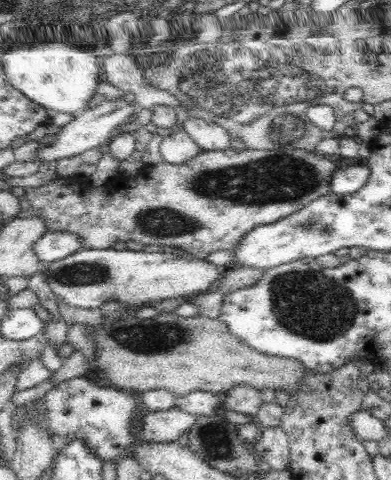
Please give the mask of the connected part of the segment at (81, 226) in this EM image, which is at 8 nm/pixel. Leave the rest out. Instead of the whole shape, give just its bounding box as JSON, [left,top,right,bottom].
[17,144,339,260]

